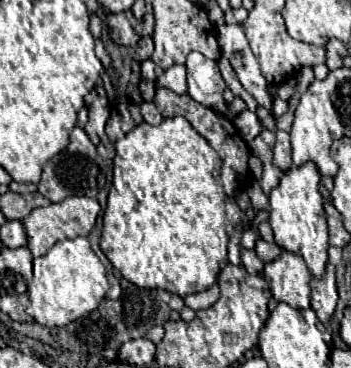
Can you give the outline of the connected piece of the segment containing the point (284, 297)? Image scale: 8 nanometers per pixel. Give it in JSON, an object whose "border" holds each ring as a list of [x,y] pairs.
{"border":[[[283,251],[277,261],[265,265],[265,279],[269,281],[271,293],[277,301],[283,301],[293,309],[311,307],[311,273],[301,255]]]}

